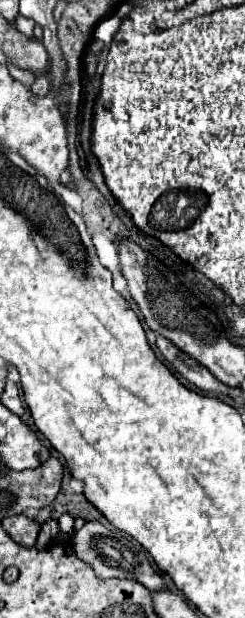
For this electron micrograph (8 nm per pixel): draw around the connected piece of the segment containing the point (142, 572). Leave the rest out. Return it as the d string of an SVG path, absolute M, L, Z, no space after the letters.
M86 521L84 527L80 531L74 533L72 537L72 549L76 555L80 555L82 561L90 563L92 569L96 571L98 577L102 579L110 579L110 577L120 577L120 579L136 579L138 583L142 583L146 589L156 591L156 589L164 589L164 579L154 571L152 563L148 565L148 553L146 549L132 539L130 535L126 535L124 531L118 529L108 529L98 521Z

